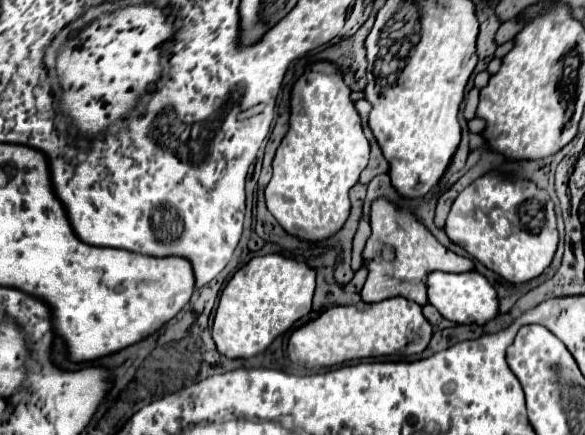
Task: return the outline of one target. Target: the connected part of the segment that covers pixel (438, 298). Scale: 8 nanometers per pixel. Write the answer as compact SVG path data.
M433 271L427 277L427 297L429 303L449 321L455 323L477 323L485 325L497 315L497 293L491 287L491 283L477 271L467 271L467 273L441 273Z

